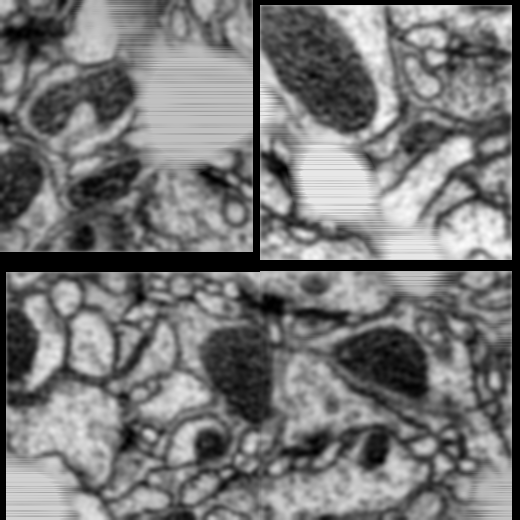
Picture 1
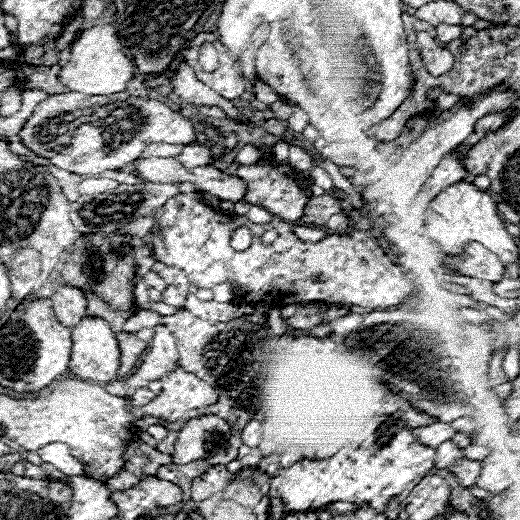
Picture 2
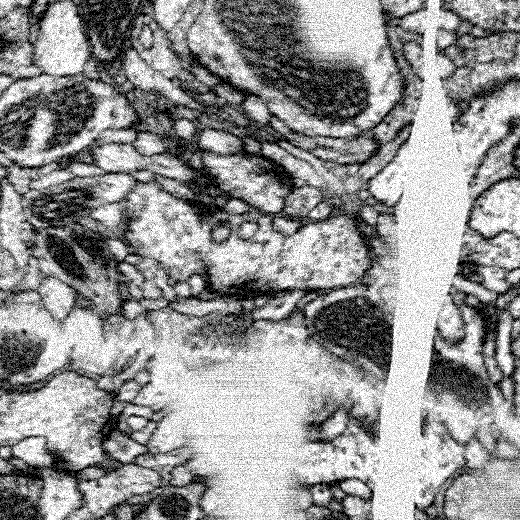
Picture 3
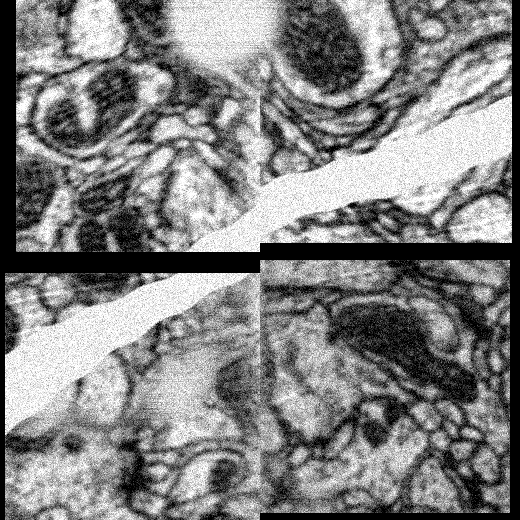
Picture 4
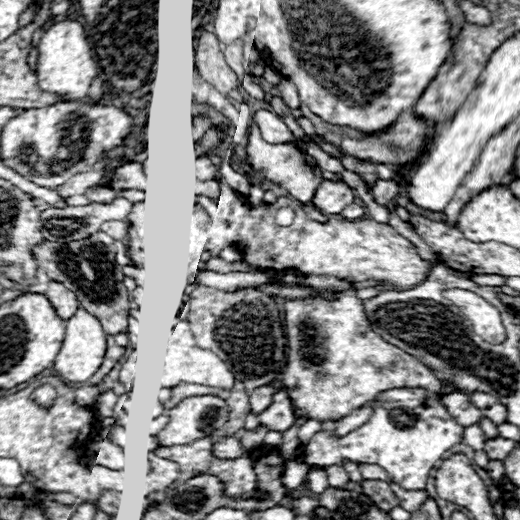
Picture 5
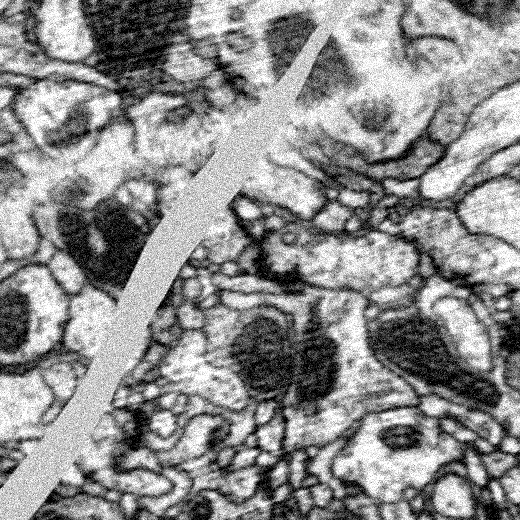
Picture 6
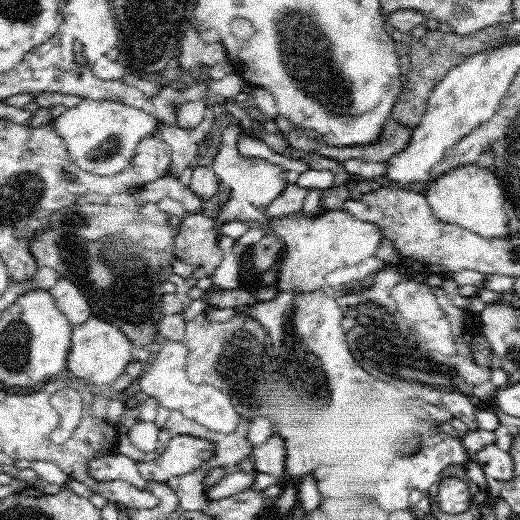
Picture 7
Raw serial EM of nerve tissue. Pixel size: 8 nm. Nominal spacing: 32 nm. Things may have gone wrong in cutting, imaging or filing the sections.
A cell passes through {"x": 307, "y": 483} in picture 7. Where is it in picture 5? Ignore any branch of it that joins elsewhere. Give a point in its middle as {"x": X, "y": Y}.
{"x": 310, "y": 427}

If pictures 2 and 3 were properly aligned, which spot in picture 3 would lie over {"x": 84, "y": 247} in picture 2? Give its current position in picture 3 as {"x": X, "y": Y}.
{"x": 50, "y": 243}

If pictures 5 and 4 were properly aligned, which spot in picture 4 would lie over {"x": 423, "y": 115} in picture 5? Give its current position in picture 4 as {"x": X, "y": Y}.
{"x": 385, "y": 102}

